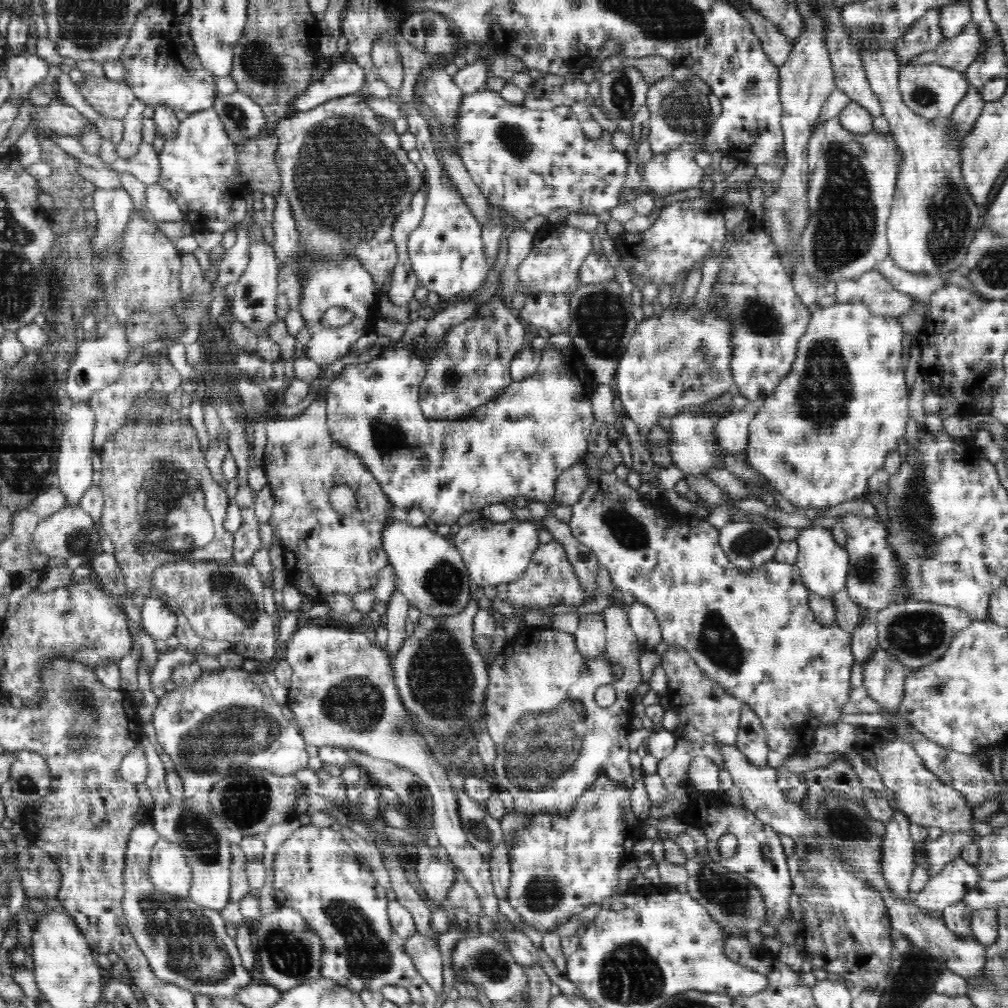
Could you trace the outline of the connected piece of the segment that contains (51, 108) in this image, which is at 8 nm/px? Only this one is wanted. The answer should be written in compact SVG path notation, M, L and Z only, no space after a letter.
M52 99L44 108L35 106L34 117L36 114L38 116L36 122L41 128L48 125L54 134L75 136L75 138L78 138L82 130L91 122L76 108L60 99Z

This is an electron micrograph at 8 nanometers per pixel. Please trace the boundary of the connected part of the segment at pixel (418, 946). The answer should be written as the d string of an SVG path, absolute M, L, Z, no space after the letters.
M416 932L414 936L404 939L404 948L425 982L440 996L443 988L443 967L438 941Z

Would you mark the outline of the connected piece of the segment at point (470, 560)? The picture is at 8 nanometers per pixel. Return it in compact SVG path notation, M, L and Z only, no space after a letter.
M526 512L523 518L515 518L502 523L478 519L460 527L458 532L452 534L451 537L462 555L470 582L481 587L497 586L511 583L524 574L534 551L540 544L538 529L540 525L536 524Z

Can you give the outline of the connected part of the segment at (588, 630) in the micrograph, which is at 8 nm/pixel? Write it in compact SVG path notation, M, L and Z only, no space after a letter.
M602 612L580 615L580 622L573 634L577 649L584 657L596 658L605 651L605 628Z

